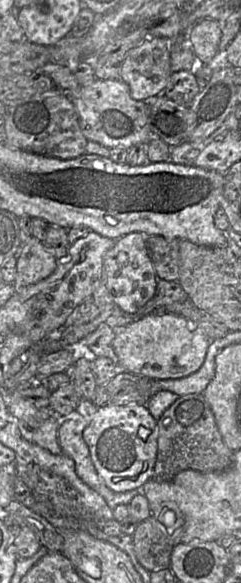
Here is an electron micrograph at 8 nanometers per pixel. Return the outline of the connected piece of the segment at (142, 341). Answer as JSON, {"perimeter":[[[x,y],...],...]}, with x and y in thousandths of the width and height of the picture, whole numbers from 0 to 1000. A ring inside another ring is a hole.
{"perimeter":[[[635,535],[473,566],[469,597],[494,630],[515,638],[635,652],[739,650],[813,638],[842,624],[880,585],[809,556],[718,537]]]}

